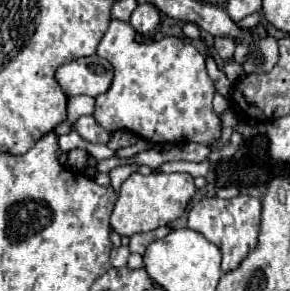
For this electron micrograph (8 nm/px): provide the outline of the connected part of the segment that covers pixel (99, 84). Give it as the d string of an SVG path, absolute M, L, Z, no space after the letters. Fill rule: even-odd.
M99 55L81 57L73 63L59 67L57 81L69 97L73 95L97 97L111 87L113 67L107 59L101 59Z

